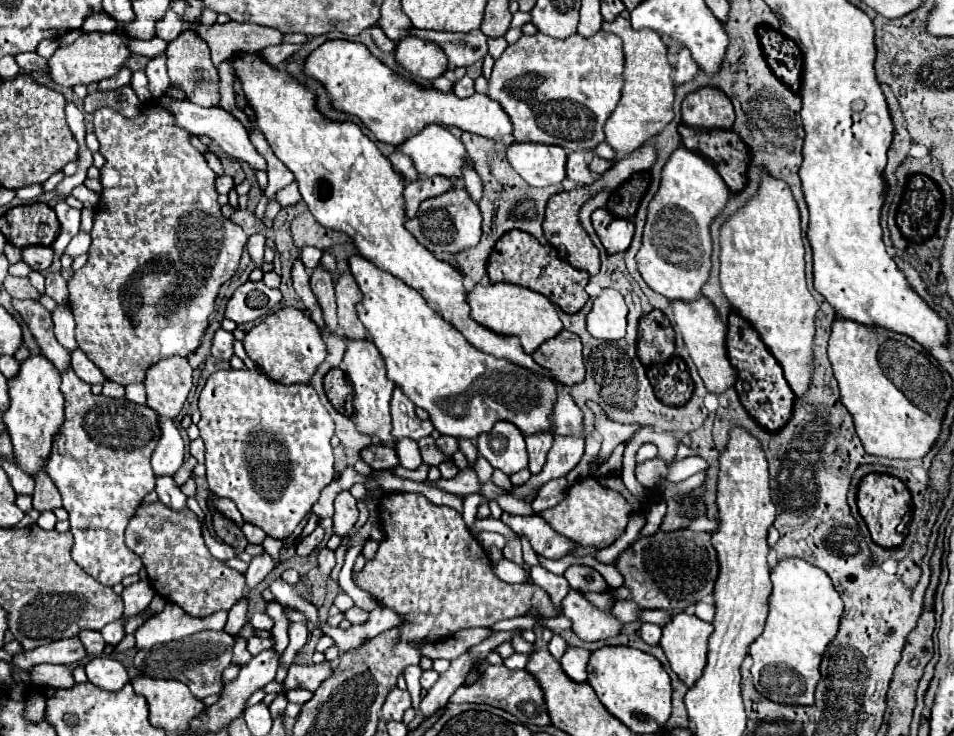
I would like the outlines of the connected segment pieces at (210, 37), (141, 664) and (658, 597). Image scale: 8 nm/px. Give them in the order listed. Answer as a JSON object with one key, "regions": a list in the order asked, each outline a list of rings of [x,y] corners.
{"regions":[[[[228,21],[224,25],[214,23],[212,27],[198,25],[198,35],[208,43],[212,53],[212,63],[220,65],[230,59],[234,51],[262,51],[268,45],[280,45],[284,33],[272,27],[254,23]]],[[[200,631],[192,637],[170,641],[164,645],[154,645],[150,649],[138,651],[134,657],[134,667],[154,679],[178,679],[190,687],[192,695],[204,699],[206,695],[222,691],[222,673],[232,661],[234,637],[226,631]]],[[[678,529],[672,533],[658,531],[650,537],[640,537],[616,559],[616,569],[624,575],[624,585],[630,587],[632,601],[644,609],[688,611],[714,591],[718,577],[718,557],[710,543],[710,533]]]]}

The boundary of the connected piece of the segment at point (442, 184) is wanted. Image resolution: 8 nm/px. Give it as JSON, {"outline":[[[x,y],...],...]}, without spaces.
{"outline":[[[418,177],[416,181],[408,183],[404,189],[404,211],[406,217],[412,219],[418,211],[418,205],[434,195],[442,195],[452,189],[452,181],[446,177]]]}

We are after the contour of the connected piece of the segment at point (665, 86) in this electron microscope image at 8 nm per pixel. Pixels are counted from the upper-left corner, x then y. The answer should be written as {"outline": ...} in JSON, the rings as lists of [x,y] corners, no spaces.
{"outline":[[[618,17],[614,23],[604,23],[604,31],[610,31],[624,41],[626,69],[624,69],[624,89],[618,107],[612,111],[604,125],[606,143],[618,153],[632,153],[642,147],[646,141],[654,139],[672,119],[674,103],[674,83],[672,83],[672,65],[668,63],[668,47],[662,43],[662,37],[650,29],[634,29],[628,19]]]}

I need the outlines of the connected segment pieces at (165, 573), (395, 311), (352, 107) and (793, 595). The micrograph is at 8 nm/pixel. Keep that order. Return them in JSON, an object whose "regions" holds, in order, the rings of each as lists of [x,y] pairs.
{"regions":[[[[160,501],[142,503],[126,527],[126,547],[130,547],[130,551],[134,551],[144,561],[144,569],[148,573],[148,581],[152,589],[164,599],[168,599],[170,603],[176,603],[178,607],[182,607],[192,617],[206,617],[220,609],[230,611],[234,603],[246,597],[244,575],[230,569],[224,561],[218,561],[210,555],[202,537],[202,521],[190,509],[170,511],[170,507],[166,507]]],[[[354,255],[350,257],[350,271],[362,291],[362,303],[358,305],[358,317],[368,329],[370,341],[378,347],[386,361],[388,379],[392,379],[398,387],[402,387],[404,395],[416,405],[428,411],[430,421],[440,431],[440,435],[450,437],[464,437],[470,441],[476,441],[480,433],[490,431],[496,421],[508,421],[514,423],[524,435],[536,435],[550,431],[554,423],[550,423],[550,413],[556,403],[556,383],[548,377],[542,377],[534,371],[522,369],[516,363],[510,363],[506,359],[498,359],[494,355],[478,351],[474,345],[470,345],[464,335],[454,329],[450,323],[446,323],[428,303],[420,297],[418,291],[410,289],[406,283],[390,275],[388,271],[378,269],[368,259]]],[[[326,41],[306,59],[304,69],[310,77],[318,79],[326,87],[336,109],[358,117],[376,135],[378,141],[390,143],[394,147],[402,145],[406,139],[432,123],[452,125],[488,139],[512,133],[510,117],[506,115],[506,111],[502,111],[502,105],[498,101],[492,101],[488,95],[474,93],[466,99],[460,99],[454,93],[424,89],[412,79],[400,77],[390,71],[362,43]]],[[[794,557],[780,561],[772,569],[770,613],[764,633],[750,645],[756,691],[774,703],[814,705],[822,655],[838,633],[842,613],[844,603],[822,569]]]]}

